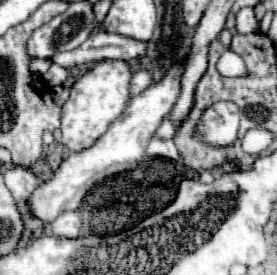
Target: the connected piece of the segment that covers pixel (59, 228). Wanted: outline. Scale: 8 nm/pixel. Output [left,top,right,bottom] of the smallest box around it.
[51,212,81,238]

